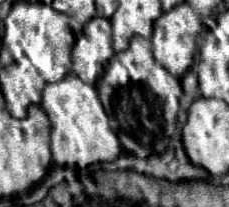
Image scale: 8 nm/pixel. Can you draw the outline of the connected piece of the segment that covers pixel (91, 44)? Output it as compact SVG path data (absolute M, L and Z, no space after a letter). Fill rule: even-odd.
M94 17L83 27L72 48L72 72L85 83L95 83L113 55L111 22ZM83 45L83 47L81 47Z

